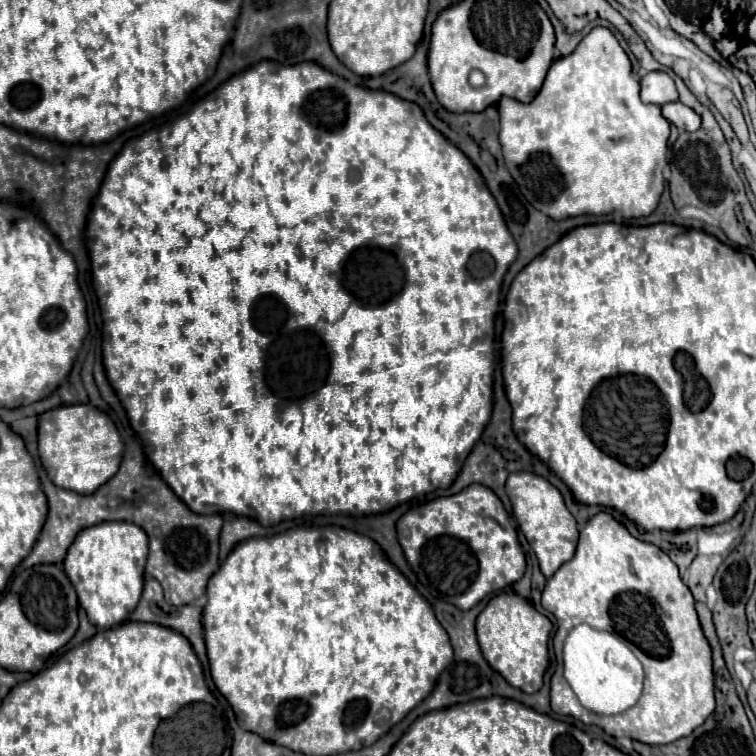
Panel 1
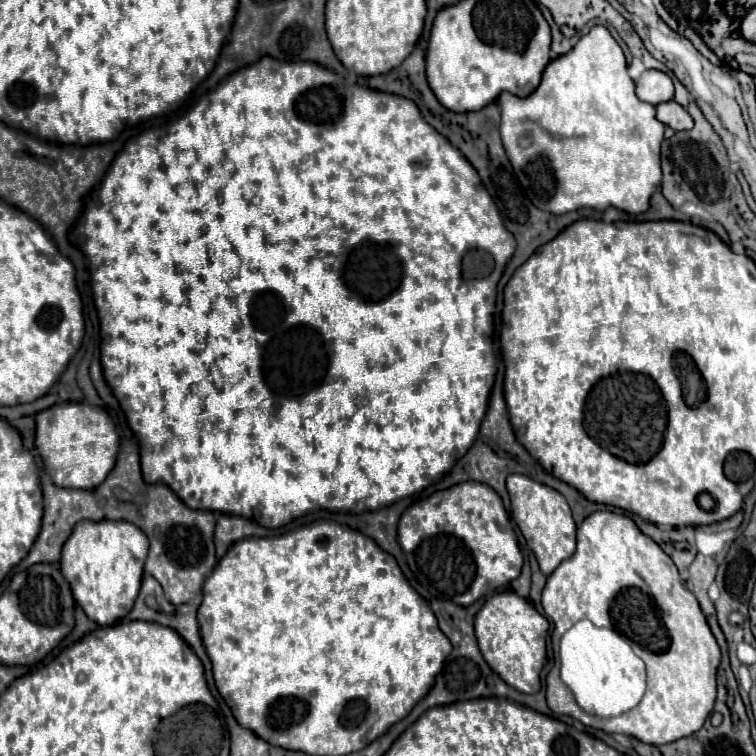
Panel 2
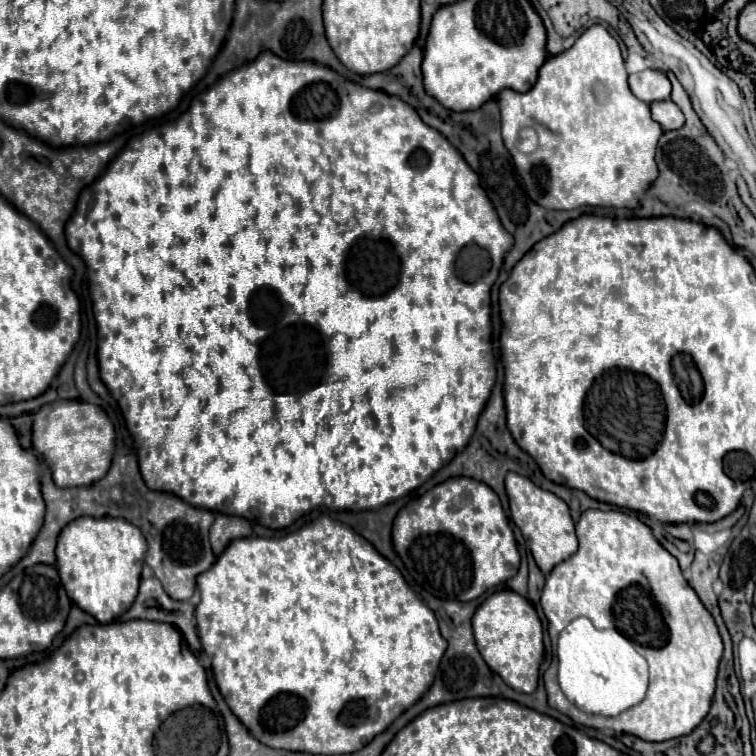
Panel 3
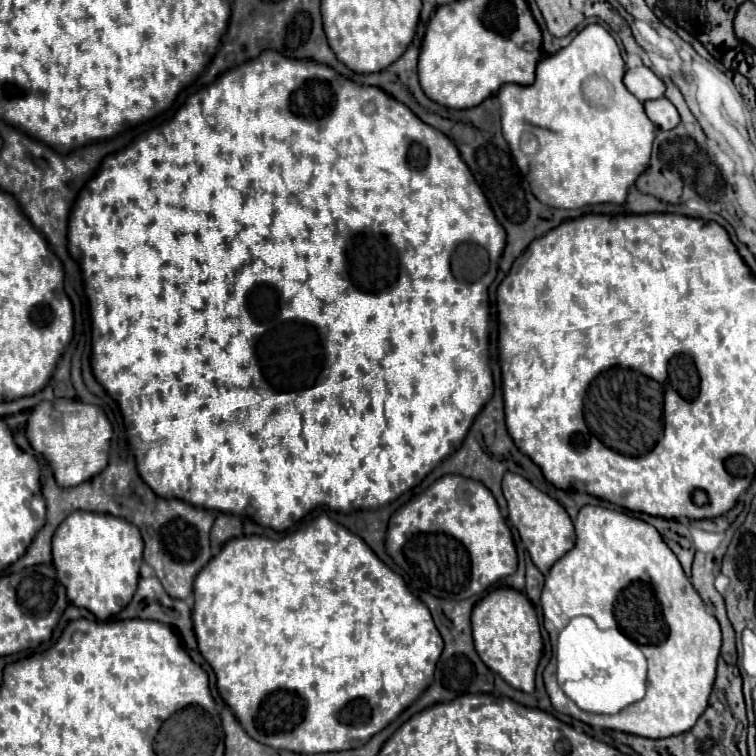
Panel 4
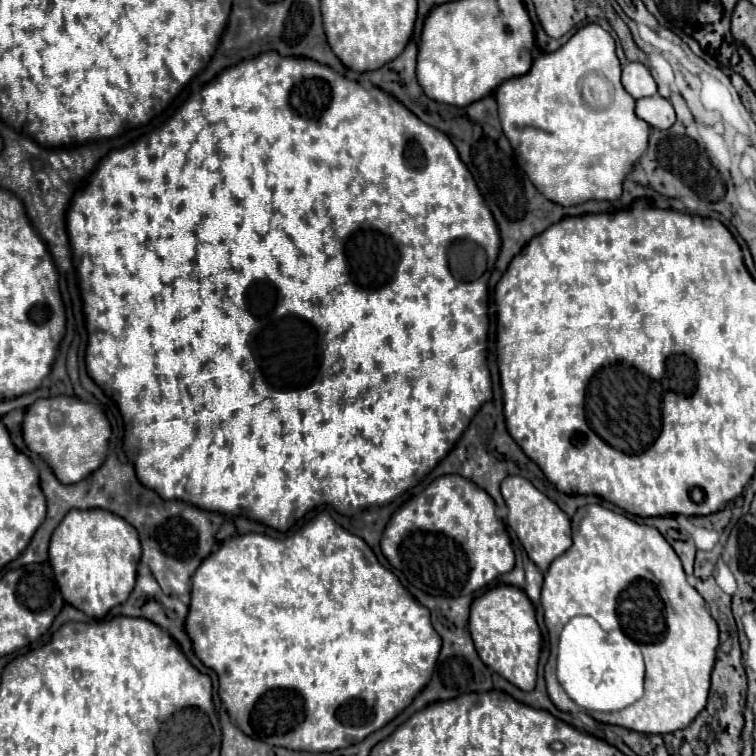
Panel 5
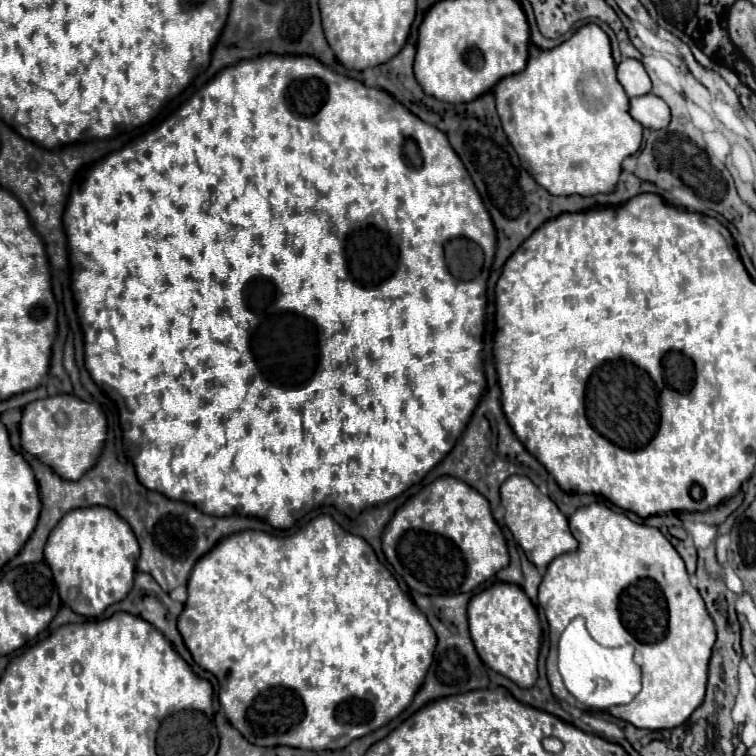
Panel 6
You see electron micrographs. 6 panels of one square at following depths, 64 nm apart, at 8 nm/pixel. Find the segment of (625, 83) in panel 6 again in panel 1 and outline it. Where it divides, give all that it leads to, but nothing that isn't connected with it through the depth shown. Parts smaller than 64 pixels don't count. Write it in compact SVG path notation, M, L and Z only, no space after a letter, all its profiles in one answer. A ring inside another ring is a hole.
M648 72L640 78L642 84L642 102L650 104L668 104L678 100L678 90L674 86L674 80L666 72Z

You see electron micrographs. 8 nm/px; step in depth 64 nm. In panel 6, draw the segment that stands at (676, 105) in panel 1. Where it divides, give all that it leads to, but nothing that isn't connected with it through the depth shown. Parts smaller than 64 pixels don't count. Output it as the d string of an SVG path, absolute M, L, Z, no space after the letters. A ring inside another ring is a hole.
M654 94L632 98L630 100L630 114L644 128L660 130L660 128L666 128L670 124L670 108L668 108L668 104L662 98L654 96Z

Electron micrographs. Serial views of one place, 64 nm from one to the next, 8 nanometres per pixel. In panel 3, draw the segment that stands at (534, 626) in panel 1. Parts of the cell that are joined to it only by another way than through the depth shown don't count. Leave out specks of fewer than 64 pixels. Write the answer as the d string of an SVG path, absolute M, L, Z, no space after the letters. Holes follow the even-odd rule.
M500 590L488 596L472 618L476 646L484 662L500 674L500 678L514 690L532 694L538 686L538 670L544 656L542 622L534 606L514 590Z

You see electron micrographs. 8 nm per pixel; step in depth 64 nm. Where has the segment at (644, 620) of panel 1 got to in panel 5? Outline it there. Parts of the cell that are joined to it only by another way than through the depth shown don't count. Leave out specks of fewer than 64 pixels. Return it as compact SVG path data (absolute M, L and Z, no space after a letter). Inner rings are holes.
M600 504L582 506L572 518L572 538L574 544L558 556L548 572L544 574L542 586L542 608L544 622L550 634L550 660L544 668L548 696L560 712L580 712L578 704L572 704L568 694L560 688L556 680L556 640L574 616L590 616L594 618L602 630L620 628L630 640L634 640L644 654L646 662L646 692L636 702L620 712L606 712L594 716L596 722L622 726L640 734L668 734L686 728L698 716L698 712L706 706L708 690L710 690L710 674L714 668L716 648L718 648L718 624L710 616L704 598L696 592L694 586L688 584L682 562L672 546L664 540L664 536L646 524L638 524L624 514L612 512Z

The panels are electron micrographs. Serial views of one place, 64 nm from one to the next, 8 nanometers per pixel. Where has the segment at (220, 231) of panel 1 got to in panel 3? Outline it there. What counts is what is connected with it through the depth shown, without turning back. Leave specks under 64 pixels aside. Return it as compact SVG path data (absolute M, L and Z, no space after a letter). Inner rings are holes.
M262 52L254 62L244 64L232 72L228 72L224 78L220 78L212 88L200 93L176 122L170 122L166 126L160 126L156 130L150 130L139 137L133 138L127 146L108 164L106 172L88 188L82 190L78 200L78 210L74 212L70 224L68 224L68 238L70 248L82 256L88 270L106 270L106 278L113 278L113 284L104 284L104 280L96 280L96 272L88 272L90 278L90 292L92 292L92 306L98 322L98 364L100 364L100 378L108 386L110 394L118 400L122 414L126 418L126 426L136 440L138 448L138 460L140 460L140 472L148 488L152 490L166 490L182 498L184 502L216 510L222 514L242 516L250 522L268 526L268 528L286 528L292 522L296 522L306 512L326 506L330 510L372 510L380 508L396 498L402 498L404 494L420 488L436 470L440 470L444 464L448 464L456 454L460 454L476 428L478 416L486 406L486 400L490 396L496 381L496 358L492 354L492 326L490 290L496 282L504 256L512 248L512 234L504 230L500 224L496 210L492 208L492 202L488 200L488 194L480 188L476 172L466 164L466 160L460 156L460 152L434 128L424 124L416 110L400 100L398 96L390 96L382 90L370 90L359 84L354 84L340 74L336 74L332 68L316 64L316 62L290 62L282 60L272 52Z

